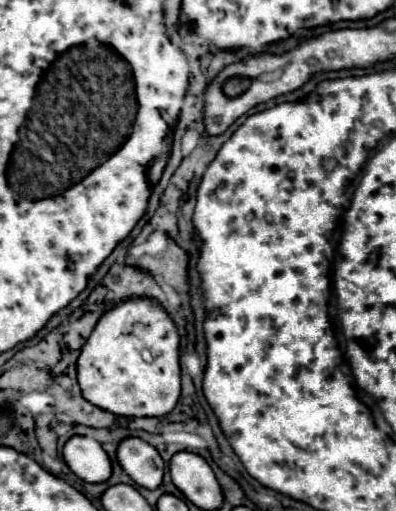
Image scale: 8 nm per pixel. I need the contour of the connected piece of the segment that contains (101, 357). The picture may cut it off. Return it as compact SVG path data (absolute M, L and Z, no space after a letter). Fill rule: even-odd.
M136 297L118 303L114 309L106 311L92 335L84 343L76 371L82 395L92 405L106 409L114 415L122 417L160 417L174 409L180 397L180 351L178 351L178 329L172 317L162 309L162 305L154 297ZM142 349L152 353L152 361L142 359Z

